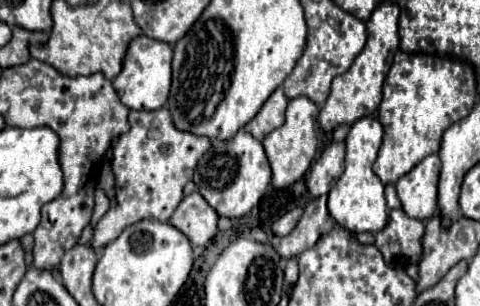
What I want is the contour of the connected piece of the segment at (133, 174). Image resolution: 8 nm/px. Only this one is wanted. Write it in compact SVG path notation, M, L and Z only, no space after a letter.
M167 109L129 111L129 125L129 133L121 135L113 147L111 163L115 173L117 205L111 207L93 227L91 247L95 251L115 241L125 227L141 219L167 221L183 199L183 187L193 177L197 161L211 147L211 141L205 137L177 131Z

